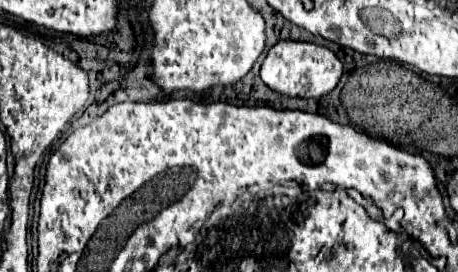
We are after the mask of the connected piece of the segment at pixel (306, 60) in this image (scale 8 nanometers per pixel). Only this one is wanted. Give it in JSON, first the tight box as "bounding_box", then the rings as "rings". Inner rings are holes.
{"bounding_box":[261,40,343,98],"rings":[[[295,40],[277,42],[267,52],[261,68],[263,82],[271,90],[291,98],[321,98],[339,84],[341,74],[343,74],[343,64],[329,48],[311,42],[295,42]]]}

